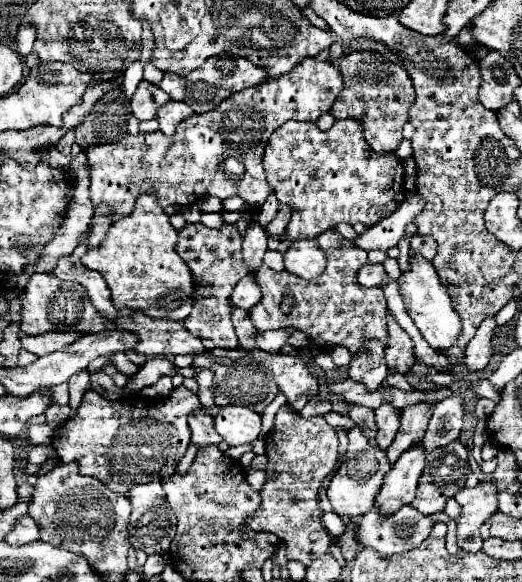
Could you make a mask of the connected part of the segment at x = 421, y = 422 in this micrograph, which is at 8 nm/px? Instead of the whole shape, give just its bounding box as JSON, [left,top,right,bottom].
[387,402,435,464]

